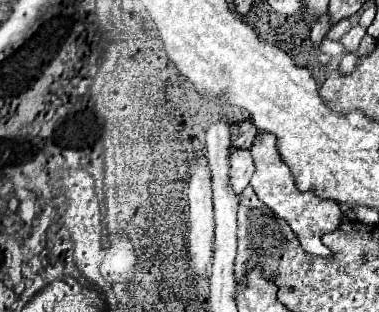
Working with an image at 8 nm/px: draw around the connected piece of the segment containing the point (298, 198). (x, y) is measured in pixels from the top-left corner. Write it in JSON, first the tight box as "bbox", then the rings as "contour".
{"bbox":[251,133,343,257],"contour":[[[257,133],[253,145],[251,145],[251,157],[255,163],[255,173],[251,177],[251,187],[255,189],[257,197],[281,219],[289,223],[293,233],[297,235],[301,247],[311,255],[323,255],[331,257],[331,251],[321,243],[321,235],[327,231],[335,231],[343,219],[343,211],[333,201],[323,201],[313,191],[299,191],[295,187],[295,179],[291,175],[291,169],[279,159],[277,147],[275,147],[275,135],[271,133]]]}

